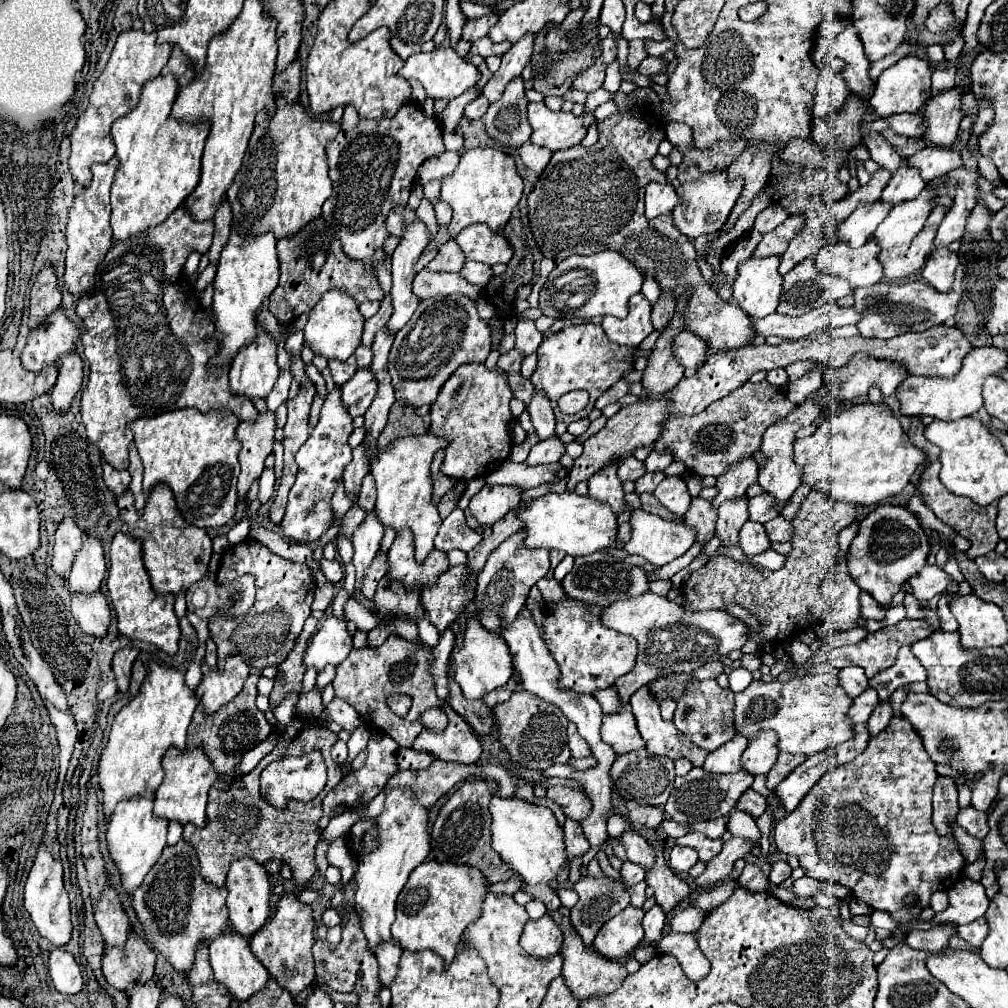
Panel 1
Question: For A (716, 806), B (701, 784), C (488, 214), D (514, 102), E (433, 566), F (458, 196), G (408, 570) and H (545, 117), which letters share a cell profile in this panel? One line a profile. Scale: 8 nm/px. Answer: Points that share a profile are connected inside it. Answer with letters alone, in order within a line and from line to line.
A B
C F
D
E G
H

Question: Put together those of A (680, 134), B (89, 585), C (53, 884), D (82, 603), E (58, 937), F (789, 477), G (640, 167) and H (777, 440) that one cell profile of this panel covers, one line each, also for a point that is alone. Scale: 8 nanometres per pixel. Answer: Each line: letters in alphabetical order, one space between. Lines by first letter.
A
B
C E
D
F H
G

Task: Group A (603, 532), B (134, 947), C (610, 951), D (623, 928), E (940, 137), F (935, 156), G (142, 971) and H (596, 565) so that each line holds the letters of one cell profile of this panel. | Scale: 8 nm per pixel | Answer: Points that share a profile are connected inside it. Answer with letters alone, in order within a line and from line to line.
A
B G
C D
E
F
H

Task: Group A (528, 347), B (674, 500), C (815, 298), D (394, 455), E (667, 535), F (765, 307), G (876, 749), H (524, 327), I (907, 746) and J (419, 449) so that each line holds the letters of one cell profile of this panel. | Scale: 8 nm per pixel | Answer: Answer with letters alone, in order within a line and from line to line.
A H
B
C
D J
E
F
G I

